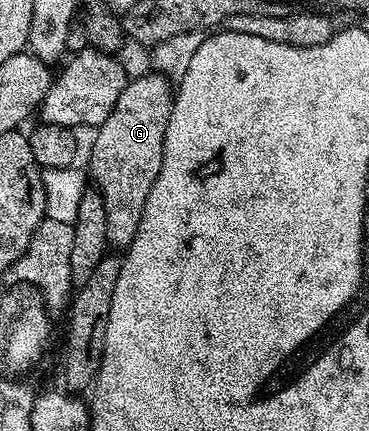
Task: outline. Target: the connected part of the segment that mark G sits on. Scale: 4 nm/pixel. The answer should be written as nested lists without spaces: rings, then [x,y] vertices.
[[[133,75],[128,85],[118,94],[116,109],[94,132],[92,140],[92,176],[96,179],[102,202],[106,206],[106,238],[116,250],[127,250],[138,234],[146,197],[158,170],[162,170],[162,150],[166,126],[174,99],[174,84],[167,76]]]

